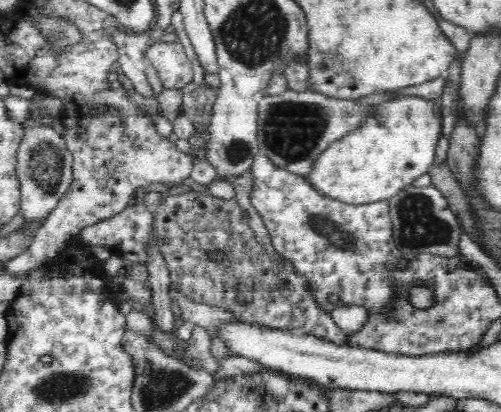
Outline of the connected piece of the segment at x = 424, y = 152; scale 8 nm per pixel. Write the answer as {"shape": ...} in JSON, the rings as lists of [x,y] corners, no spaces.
{"shape":[[[405,96],[395,102],[379,104],[373,110],[371,118],[364,118],[353,132],[349,132],[329,145],[329,148],[317,158],[312,172],[304,179],[316,186],[321,193],[335,197],[337,200],[355,205],[370,204],[377,200],[388,200],[401,190],[413,185],[413,182],[428,174],[435,163],[435,146],[442,133],[441,116],[433,102],[427,102],[417,96]]]}

